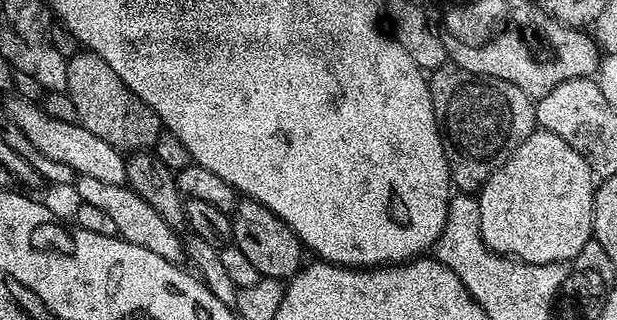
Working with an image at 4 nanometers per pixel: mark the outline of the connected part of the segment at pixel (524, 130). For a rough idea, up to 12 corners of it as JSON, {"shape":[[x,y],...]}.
{"shape":[[430,70],[460,194],[478,194],[536,132],[521,87]]}

